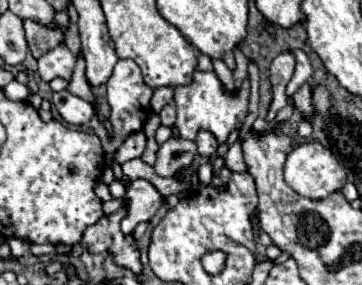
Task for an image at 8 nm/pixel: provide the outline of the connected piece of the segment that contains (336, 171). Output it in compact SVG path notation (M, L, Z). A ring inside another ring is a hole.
M317 142L297 146L285 162L285 182L305 198L325 198L345 184L345 172L331 150Z

